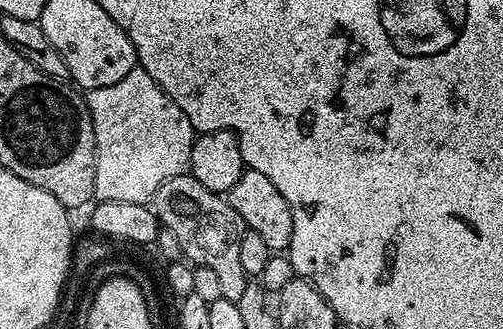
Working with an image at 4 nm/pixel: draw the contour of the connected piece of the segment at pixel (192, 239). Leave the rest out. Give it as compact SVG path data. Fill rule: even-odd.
M187 174L168 178L168 182L156 190L152 207L159 225L172 230L176 242L180 242L183 257L191 265L208 266L208 270L218 275L222 299L238 301L248 282L244 266L240 263L240 238L244 225L229 199L200 186L194 176Z

